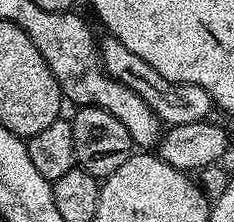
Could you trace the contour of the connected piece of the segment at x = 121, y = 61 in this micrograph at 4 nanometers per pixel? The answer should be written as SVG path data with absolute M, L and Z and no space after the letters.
M110 36L104 39L99 42L99 57L103 59L103 69L110 78L137 92L137 96L141 96L141 100L145 100L145 104L149 104L149 108L153 108L153 112L157 112L159 119L168 127L201 122L210 115L207 113L213 110L213 103L205 88L197 84L165 80L165 76L161 76L161 72L153 68L153 64L145 64L145 60L141 60L137 52L129 52L129 48L121 44L121 40Z

